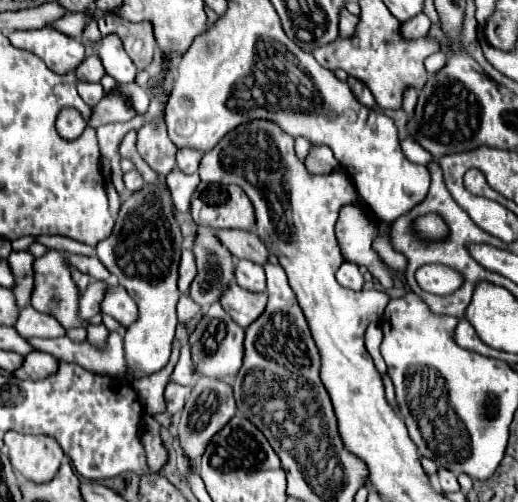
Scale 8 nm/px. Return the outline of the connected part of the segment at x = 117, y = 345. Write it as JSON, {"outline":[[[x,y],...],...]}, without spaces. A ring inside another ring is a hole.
{"outline":[[[117,332],[109,334],[105,350],[95,350],[89,342],[71,342],[67,335],[53,338],[53,340],[37,338],[29,342],[37,344],[37,350],[41,352],[49,352],[63,362],[79,364],[81,368],[95,372],[95,374],[123,376],[123,372],[126,371],[123,336]]]}

